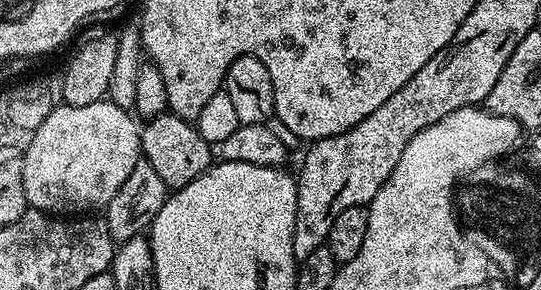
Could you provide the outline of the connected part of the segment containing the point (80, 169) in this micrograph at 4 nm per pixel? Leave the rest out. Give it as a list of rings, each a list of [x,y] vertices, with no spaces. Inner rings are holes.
[[[108,100],[83,106],[57,106],[48,120],[36,128],[32,144],[28,144],[26,153],[20,159],[27,207],[54,216],[78,216],[83,212],[98,212],[105,208],[135,168],[142,152],[140,126],[134,120],[136,118],[131,111]]]

